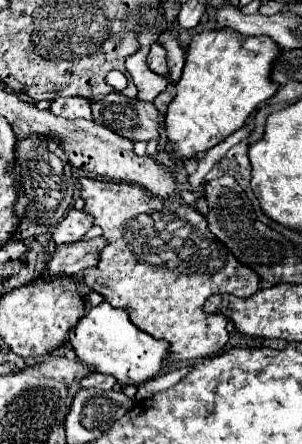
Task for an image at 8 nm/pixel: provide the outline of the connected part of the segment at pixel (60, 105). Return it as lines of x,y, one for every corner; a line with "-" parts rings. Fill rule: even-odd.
71,96
71,98
53,100
49,108
55,110
57,116
65,116
65,118
93,118
89,104
91,102
87,102
87,98

